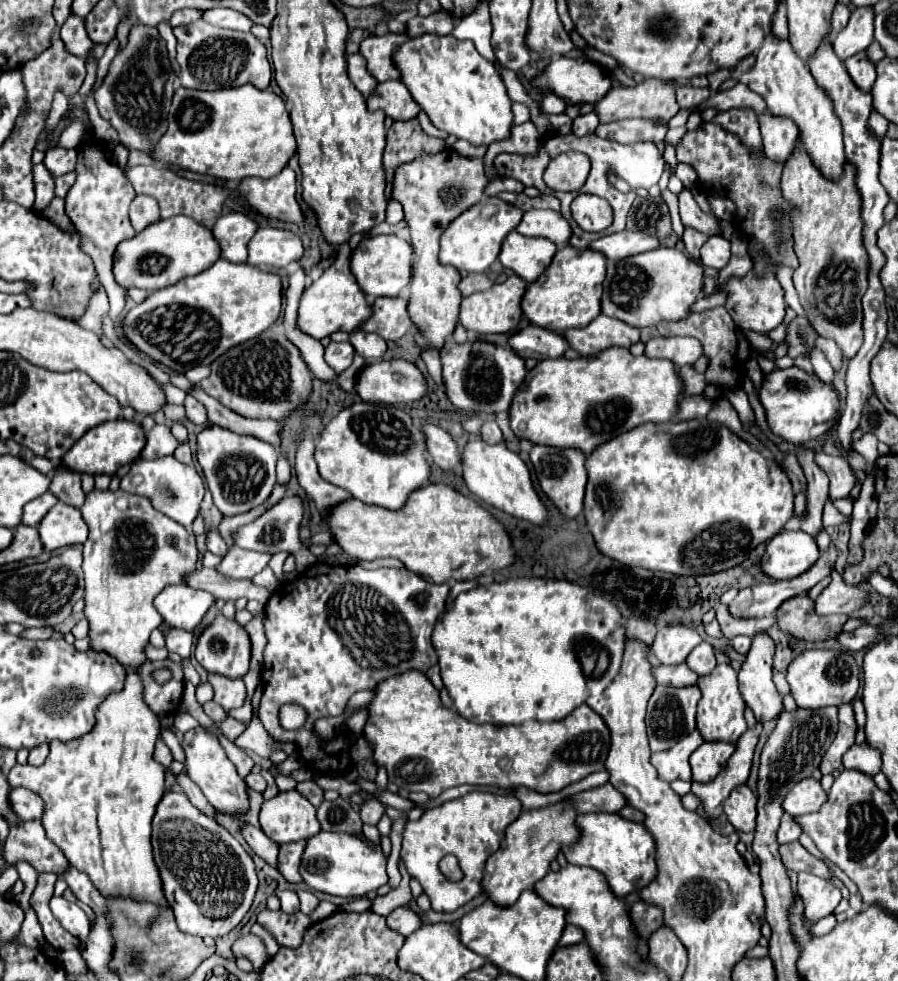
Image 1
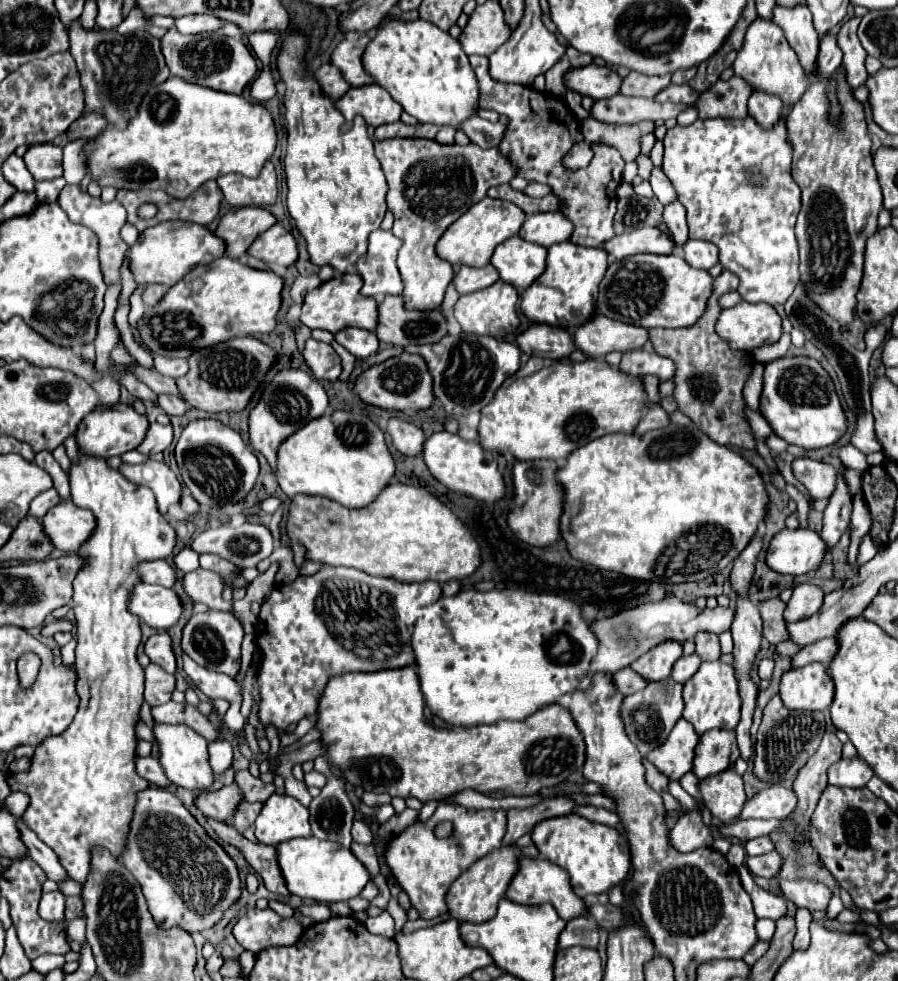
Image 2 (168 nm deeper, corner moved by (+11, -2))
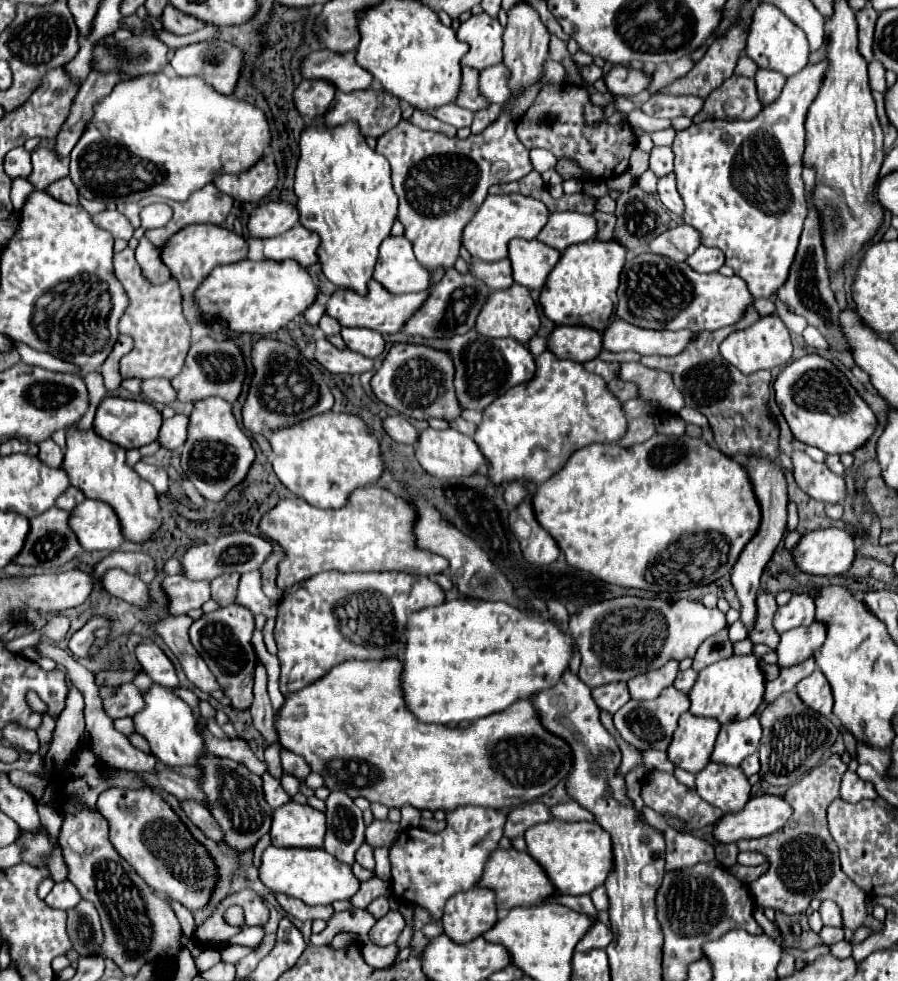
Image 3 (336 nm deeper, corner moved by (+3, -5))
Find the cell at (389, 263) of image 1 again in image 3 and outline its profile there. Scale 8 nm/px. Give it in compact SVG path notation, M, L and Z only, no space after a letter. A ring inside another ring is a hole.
M391 235L379 247L379 261L375 265L373 279L393 295L403 295L425 291L431 275L417 263L411 241L403 235Z

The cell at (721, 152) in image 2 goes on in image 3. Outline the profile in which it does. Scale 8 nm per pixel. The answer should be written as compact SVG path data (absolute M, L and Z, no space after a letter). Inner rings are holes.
M821 59L819 63L815 65L807 65L803 71L799 71L799 75L793 75L793 77L787 77L787 83L783 87L783 93L781 97L771 103L771 107L763 107L761 113L751 119L751 121L721 121L721 119L709 119L709 121L703 121L703 123L693 123L689 129L683 129L683 131L677 131L677 137L673 141L673 153L675 153L675 177L677 177L677 191L685 203L685 213L683 213L683 219L687 225L691 225L693 229L699 231L699 237L701 237L701 245L707 245L707 247L719 247L723 253L725 253L725 265L729 265L731 269L735 269L735 275L741 277L745 283L747 283L747 289L751 291L751 295L755 299L759 297L773 297L779 287L787 281L789 277L789 269L793 265L793 259L795 259L795 251L799 247L799 235L803 231L803 221L807 217L807 201L805 201L805 183L803 183L803 177L801 177L801 171L803 171L803 141L805 141L805 115L807 115L807 109L809 105L813 103L813 99L817 97L819 89L821 89L821 83L823 83L823 77L825 77L825 71L829 67L829 61L827 59Z

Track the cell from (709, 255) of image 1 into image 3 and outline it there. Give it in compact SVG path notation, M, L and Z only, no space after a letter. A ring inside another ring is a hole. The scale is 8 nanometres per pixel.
M699 247L689 259L687 263L693 267L693 271L697 273L713 273L719 271L719 267L725 263L725 257L721 253L721 249L713 249L713 247Z

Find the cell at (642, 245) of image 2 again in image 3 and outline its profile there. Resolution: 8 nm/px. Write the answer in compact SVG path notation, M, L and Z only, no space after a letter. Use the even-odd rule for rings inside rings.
M677 225L673 229L667 229L659 237L649 241L649 251L675 259L675 261L687 261L687 257L699 247L699 233L689 225Z

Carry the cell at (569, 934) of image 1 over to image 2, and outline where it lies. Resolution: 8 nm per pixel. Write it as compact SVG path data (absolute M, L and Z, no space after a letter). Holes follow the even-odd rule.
M577 916L569 920L559 936L559 948L571 948L571 946L595 948L597 944L599 944L599 926L591 916Z

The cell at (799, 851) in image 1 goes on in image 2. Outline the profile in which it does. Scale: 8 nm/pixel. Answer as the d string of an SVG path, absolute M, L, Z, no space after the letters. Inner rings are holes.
M769 852L769 854L761 854L761 856L751 856L747 858L747 868L751 874L755 876L763 876L763 878L773 878L779 868L781 868L781 856L777 852Z

